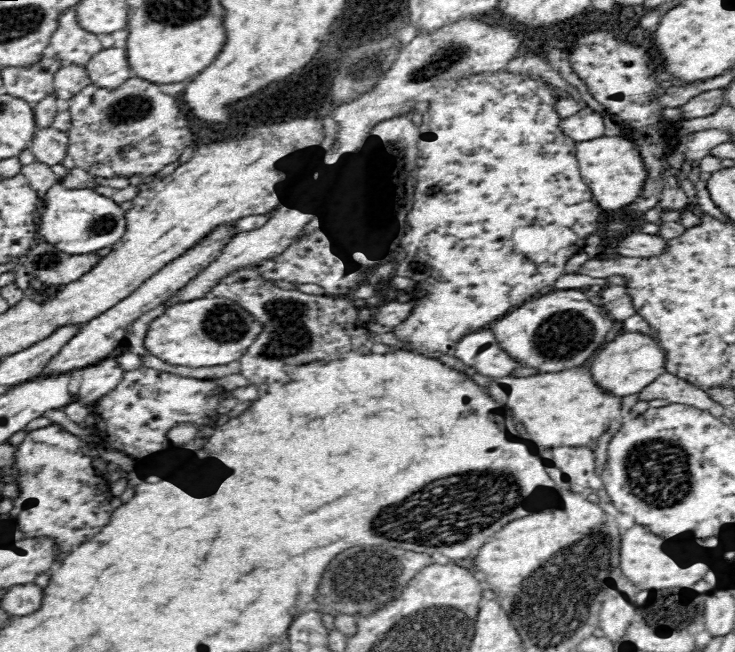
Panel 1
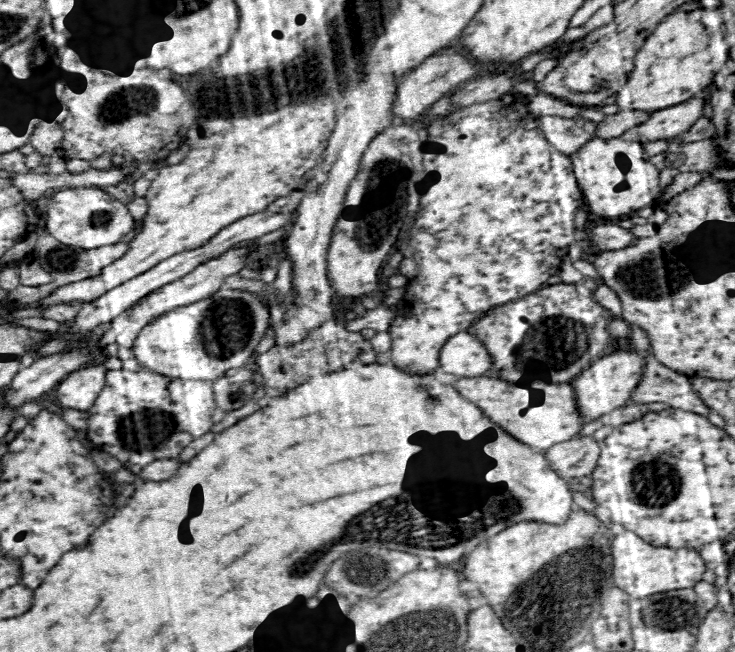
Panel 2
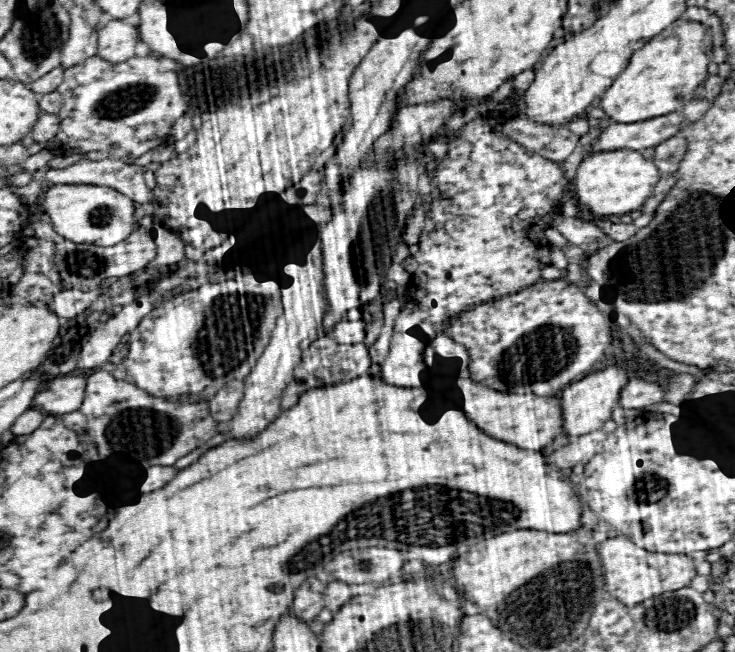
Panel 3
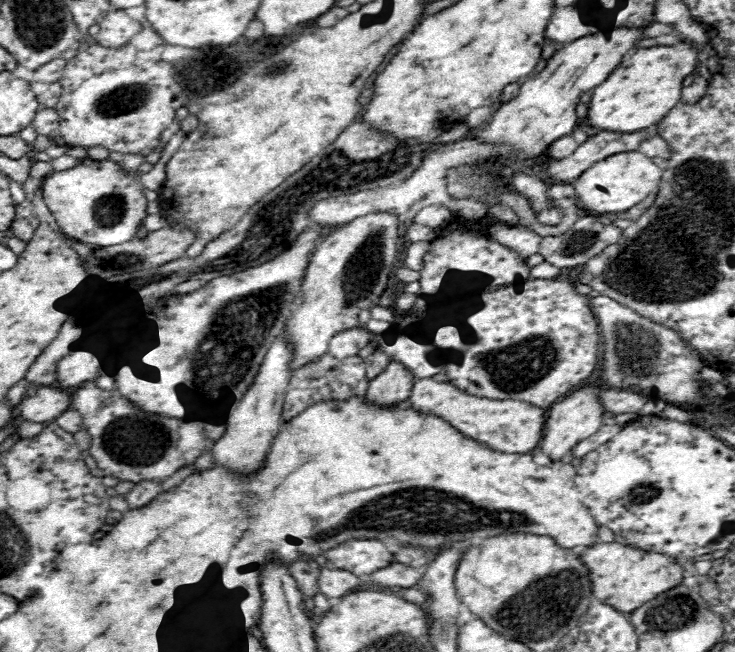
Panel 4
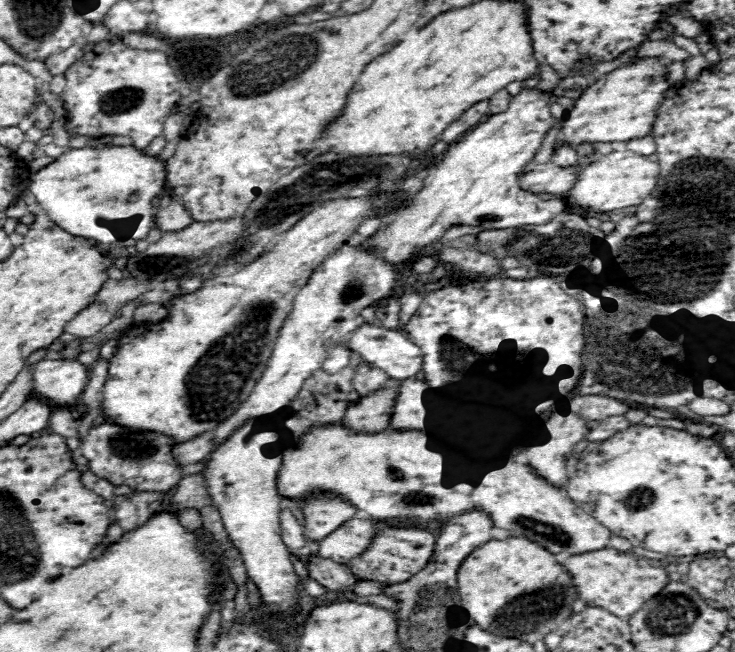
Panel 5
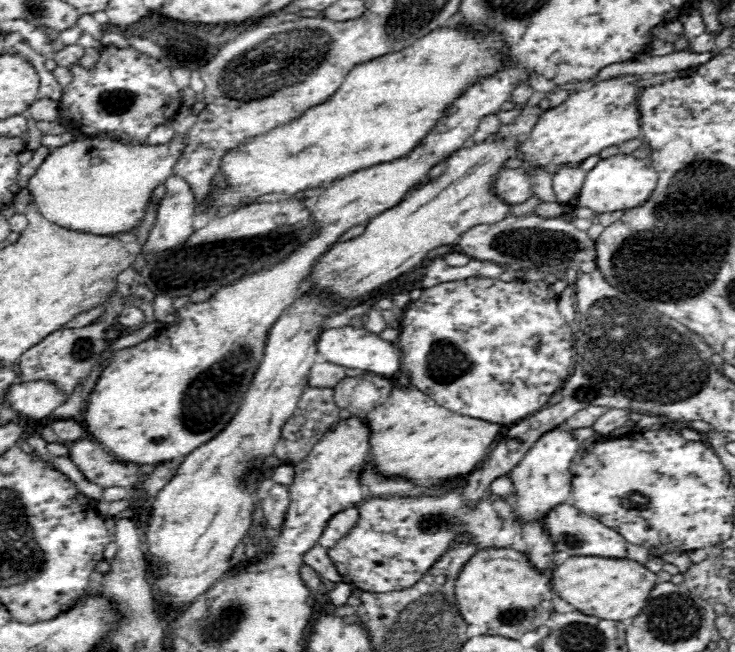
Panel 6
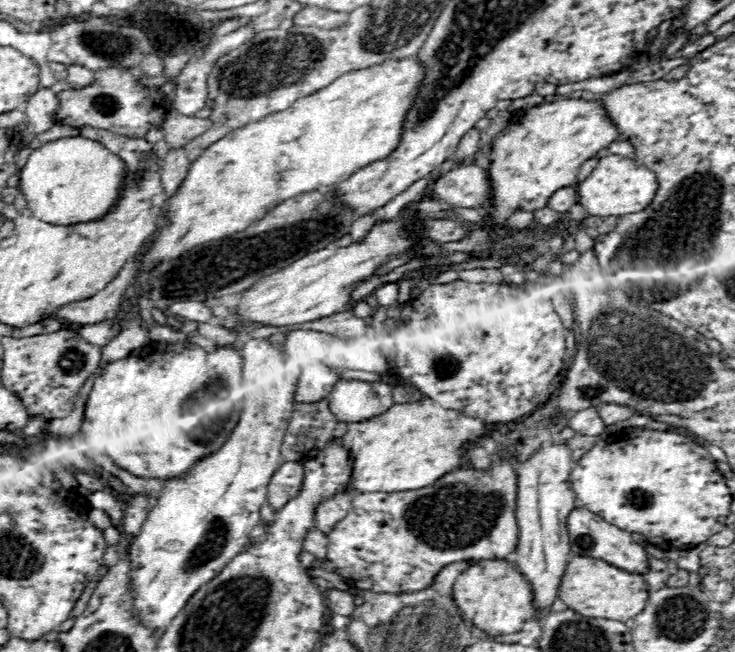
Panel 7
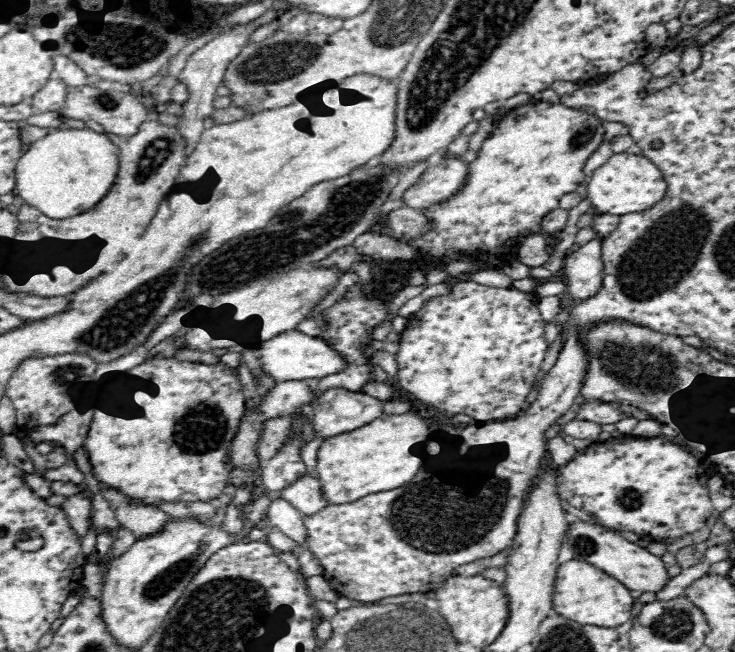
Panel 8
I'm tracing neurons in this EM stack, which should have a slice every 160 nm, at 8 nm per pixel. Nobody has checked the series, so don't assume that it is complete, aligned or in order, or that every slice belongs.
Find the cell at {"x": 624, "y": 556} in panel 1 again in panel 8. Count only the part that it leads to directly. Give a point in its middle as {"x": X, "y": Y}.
{"x": 584, "y": 595}

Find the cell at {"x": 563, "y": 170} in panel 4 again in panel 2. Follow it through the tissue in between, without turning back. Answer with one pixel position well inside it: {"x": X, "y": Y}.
{"x": 665, "y": 125}

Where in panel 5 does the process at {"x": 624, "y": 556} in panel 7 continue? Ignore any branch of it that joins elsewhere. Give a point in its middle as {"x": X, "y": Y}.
{"x": 400, "y": 477}

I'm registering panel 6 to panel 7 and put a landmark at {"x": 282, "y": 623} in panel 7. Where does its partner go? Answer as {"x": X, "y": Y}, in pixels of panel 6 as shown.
{"x": 276, "y": 625}

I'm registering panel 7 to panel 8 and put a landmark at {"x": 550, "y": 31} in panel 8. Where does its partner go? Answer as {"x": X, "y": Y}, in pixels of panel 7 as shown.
{"x": 544, "y": 33}

